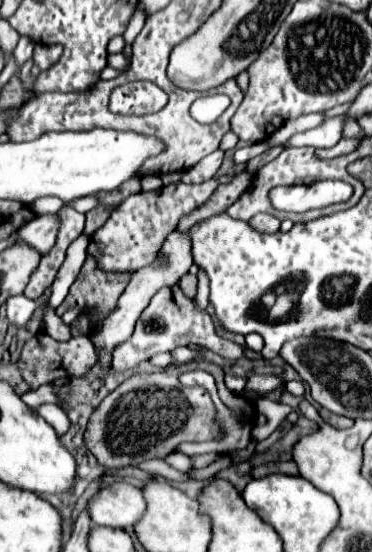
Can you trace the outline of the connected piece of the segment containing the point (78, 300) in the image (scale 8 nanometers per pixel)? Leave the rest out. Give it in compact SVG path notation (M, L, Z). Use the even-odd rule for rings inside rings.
M87 254L87 260L77 280L73 282L67 298L59 308L61 312L71 308L83 308L81 312L91 312L91 308L95 308L95 312L99 312L99 320L103 320L103 316L107 316L111 308L115 308L117 298L123 294L125 286L129 284L129 276L131 274L113 276L101 272L101 268L97 268L95 264L95 258Z

